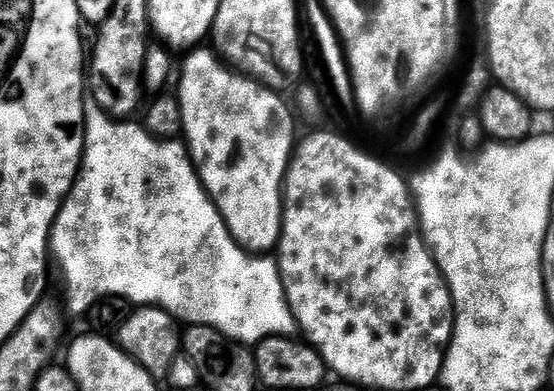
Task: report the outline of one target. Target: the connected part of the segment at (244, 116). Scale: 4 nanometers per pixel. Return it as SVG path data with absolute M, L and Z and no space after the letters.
M196 48L184 56L187 57L183 61L187 77L180 79L177 90L179 106L183 109L182 136L191 162L199 170L199 181L218 207L233 240L252 255L267 255L278 246L283 233L283 182L297 144L295 125L276 90L225 67L210 48L203 48Z

